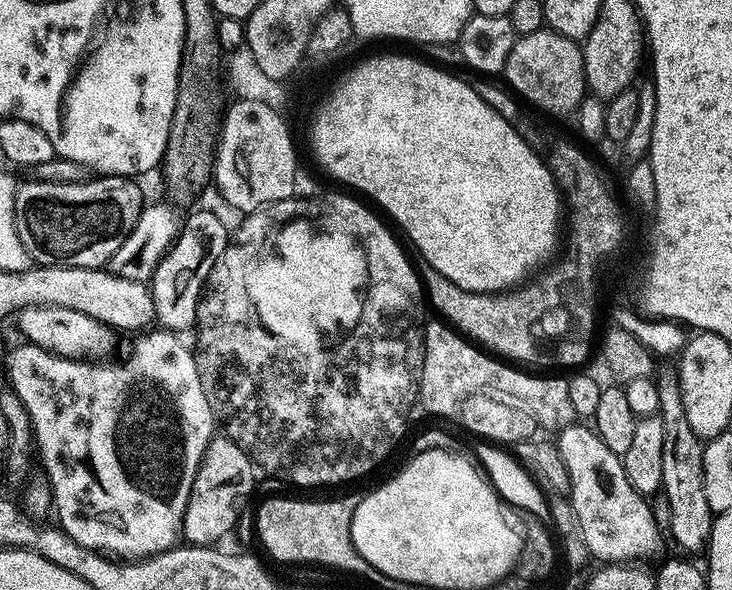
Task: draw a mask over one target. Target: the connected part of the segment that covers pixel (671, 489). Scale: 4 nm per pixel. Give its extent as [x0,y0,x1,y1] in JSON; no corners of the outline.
[658,385,714,552]

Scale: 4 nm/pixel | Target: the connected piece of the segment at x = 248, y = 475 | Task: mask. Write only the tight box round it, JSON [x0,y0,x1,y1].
[182,439,252,546]

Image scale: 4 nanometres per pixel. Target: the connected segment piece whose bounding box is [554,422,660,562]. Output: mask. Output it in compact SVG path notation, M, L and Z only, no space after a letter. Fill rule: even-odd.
M565 423L554 445L569 472L570 503L579 535L589 553L600 562L628 562L655 550L660 544L660 528L652 517L647 499L634 490L624 473L624 461L615 456L587 423Z

